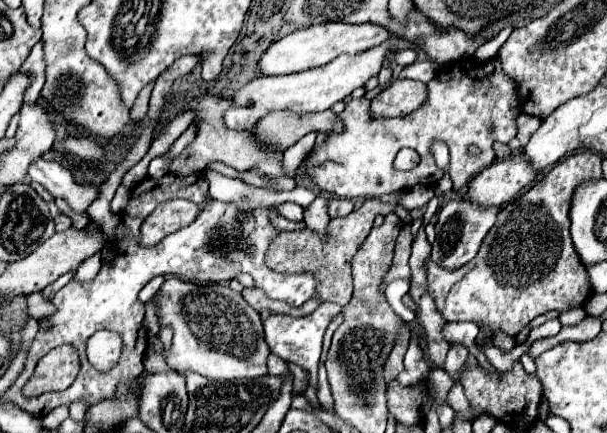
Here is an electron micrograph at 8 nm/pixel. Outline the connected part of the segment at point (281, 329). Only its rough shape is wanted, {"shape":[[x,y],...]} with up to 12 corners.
{"shape":[[321,303],[311,315],[263,321],[271,353],[309,371],[318,387],[323,333],[341,313]]}

